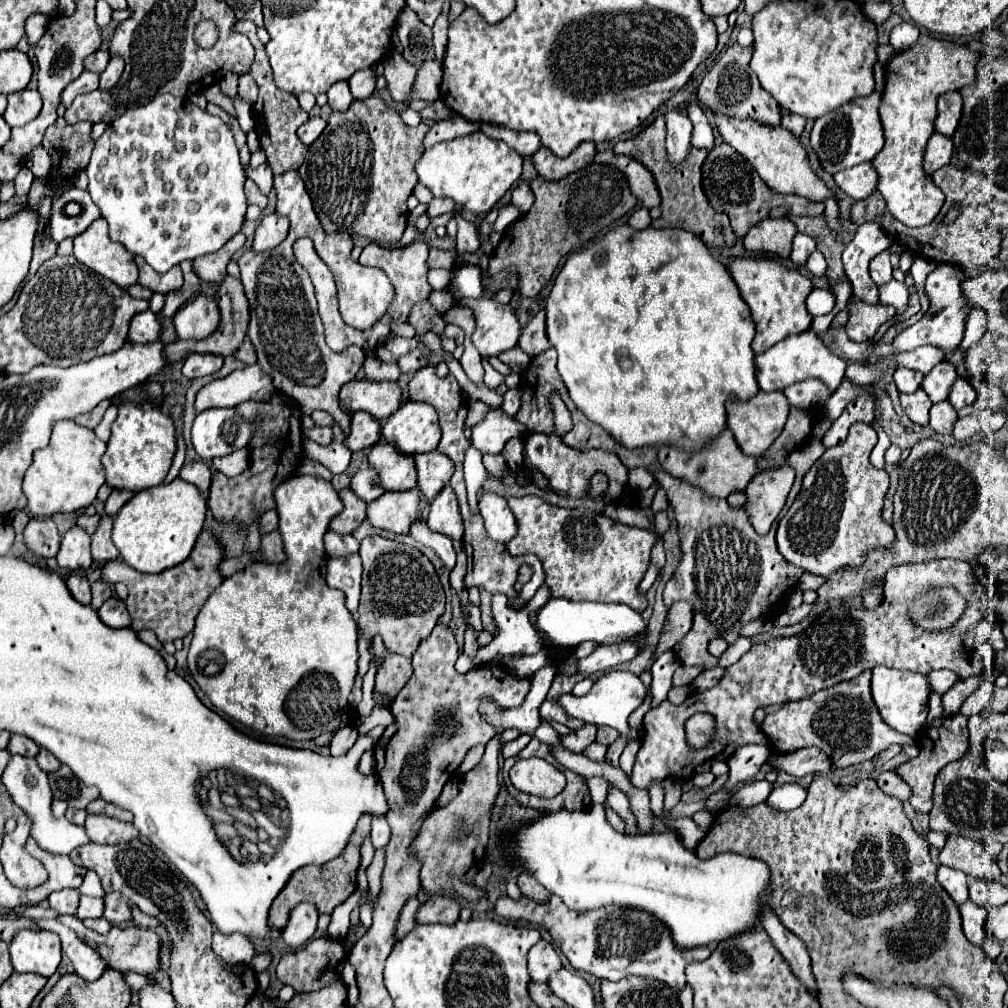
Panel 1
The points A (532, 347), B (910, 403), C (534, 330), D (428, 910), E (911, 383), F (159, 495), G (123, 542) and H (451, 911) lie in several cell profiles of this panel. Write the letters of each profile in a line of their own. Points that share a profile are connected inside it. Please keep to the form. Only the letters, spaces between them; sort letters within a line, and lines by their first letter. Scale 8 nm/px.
A C
B
D H
E
F G

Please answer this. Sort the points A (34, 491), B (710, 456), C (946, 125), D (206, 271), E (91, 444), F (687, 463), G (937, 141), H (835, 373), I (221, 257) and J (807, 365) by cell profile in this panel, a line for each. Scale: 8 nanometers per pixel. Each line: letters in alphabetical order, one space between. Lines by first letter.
A E
B F
C
D I
G
H J

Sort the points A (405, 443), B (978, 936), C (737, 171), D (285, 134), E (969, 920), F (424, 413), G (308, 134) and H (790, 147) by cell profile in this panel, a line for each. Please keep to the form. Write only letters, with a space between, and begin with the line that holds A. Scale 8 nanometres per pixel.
A F
B E
C
D
G
H

